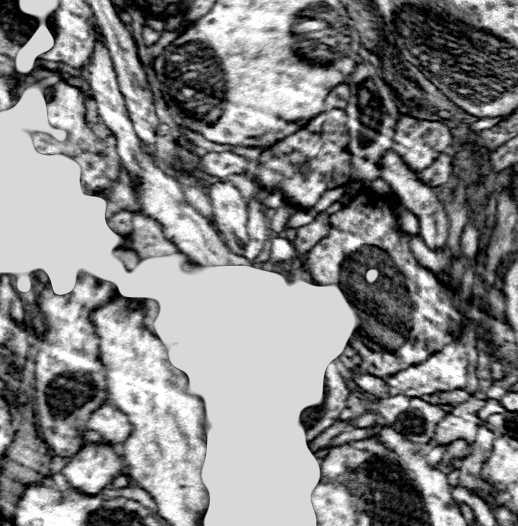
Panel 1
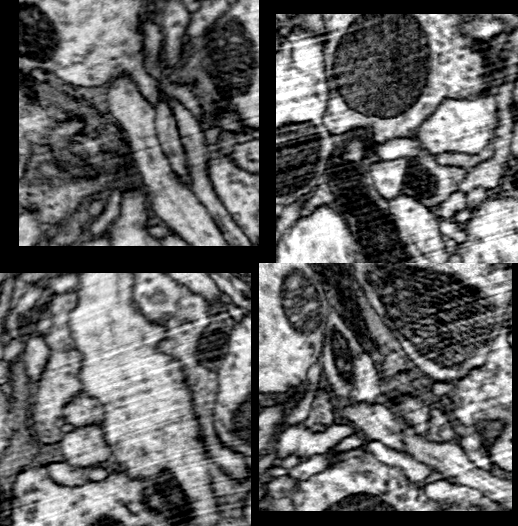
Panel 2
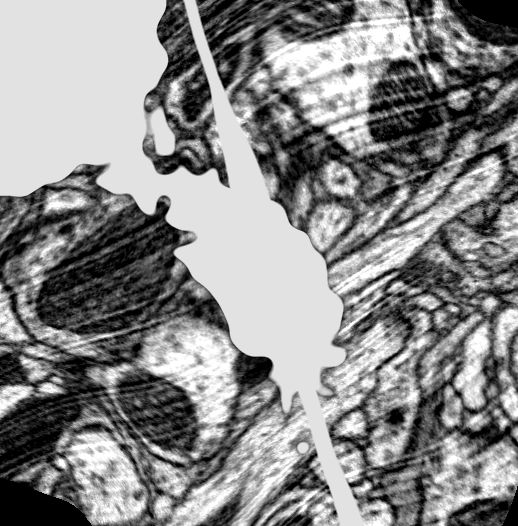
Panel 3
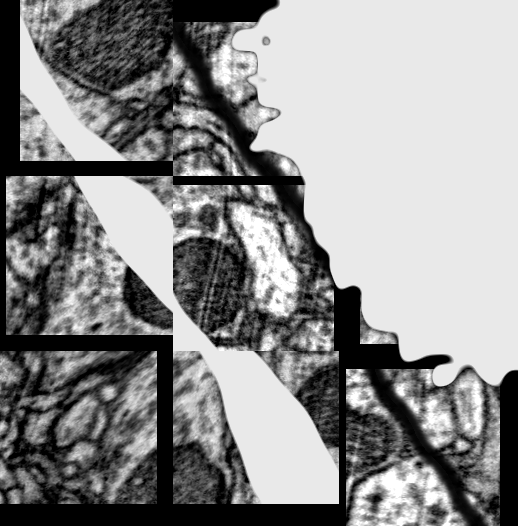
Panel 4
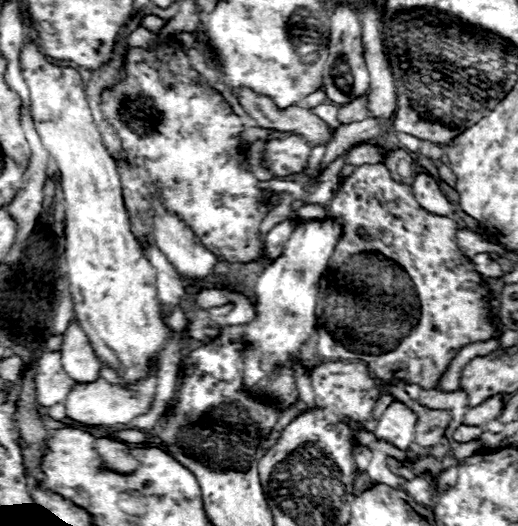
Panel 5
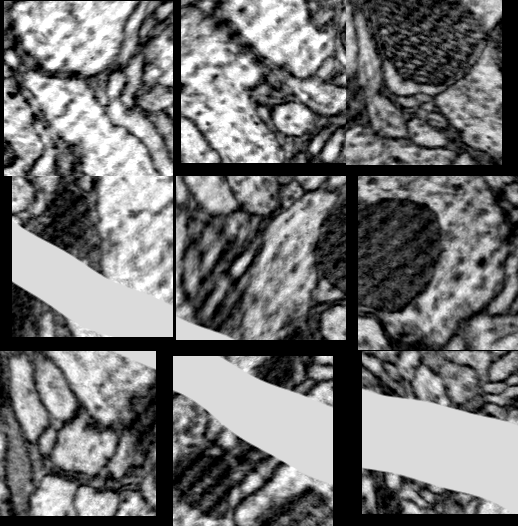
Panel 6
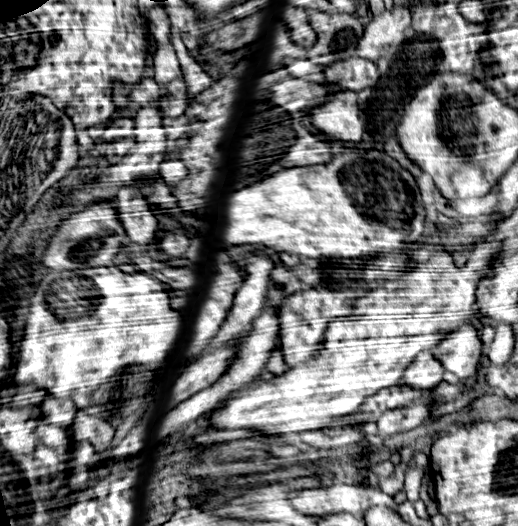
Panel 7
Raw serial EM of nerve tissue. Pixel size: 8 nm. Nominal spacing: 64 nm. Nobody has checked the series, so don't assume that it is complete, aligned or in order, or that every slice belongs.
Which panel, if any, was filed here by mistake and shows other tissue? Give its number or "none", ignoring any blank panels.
none

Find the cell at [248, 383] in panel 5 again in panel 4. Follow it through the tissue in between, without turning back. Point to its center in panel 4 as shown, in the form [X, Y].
[276, 286]

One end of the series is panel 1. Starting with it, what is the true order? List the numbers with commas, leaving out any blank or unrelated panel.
1, 3, 2, 7, 6, 5, 4

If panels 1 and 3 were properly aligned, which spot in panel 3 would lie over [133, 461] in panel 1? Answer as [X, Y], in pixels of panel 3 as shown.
[298, 464]

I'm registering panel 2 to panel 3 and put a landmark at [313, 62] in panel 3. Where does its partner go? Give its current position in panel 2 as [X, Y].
[289, 355]

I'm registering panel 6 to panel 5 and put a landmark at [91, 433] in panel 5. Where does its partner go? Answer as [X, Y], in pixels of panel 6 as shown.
[75, 484]

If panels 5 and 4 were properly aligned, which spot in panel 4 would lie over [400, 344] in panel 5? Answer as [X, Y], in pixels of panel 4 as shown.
[147, 324]

